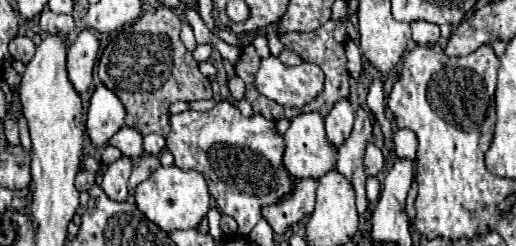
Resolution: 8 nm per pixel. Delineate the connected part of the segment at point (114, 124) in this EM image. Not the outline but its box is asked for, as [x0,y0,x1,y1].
[86,83,126,147]

